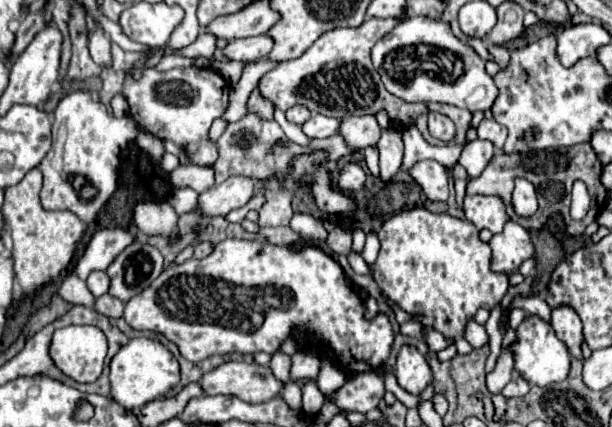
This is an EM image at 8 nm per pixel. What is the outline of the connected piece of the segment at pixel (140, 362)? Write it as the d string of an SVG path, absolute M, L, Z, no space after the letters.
M134 338L110 362L110 398L126 410L140 408L152 400L166 396L180 382L180 366L172 352L152 338Z

